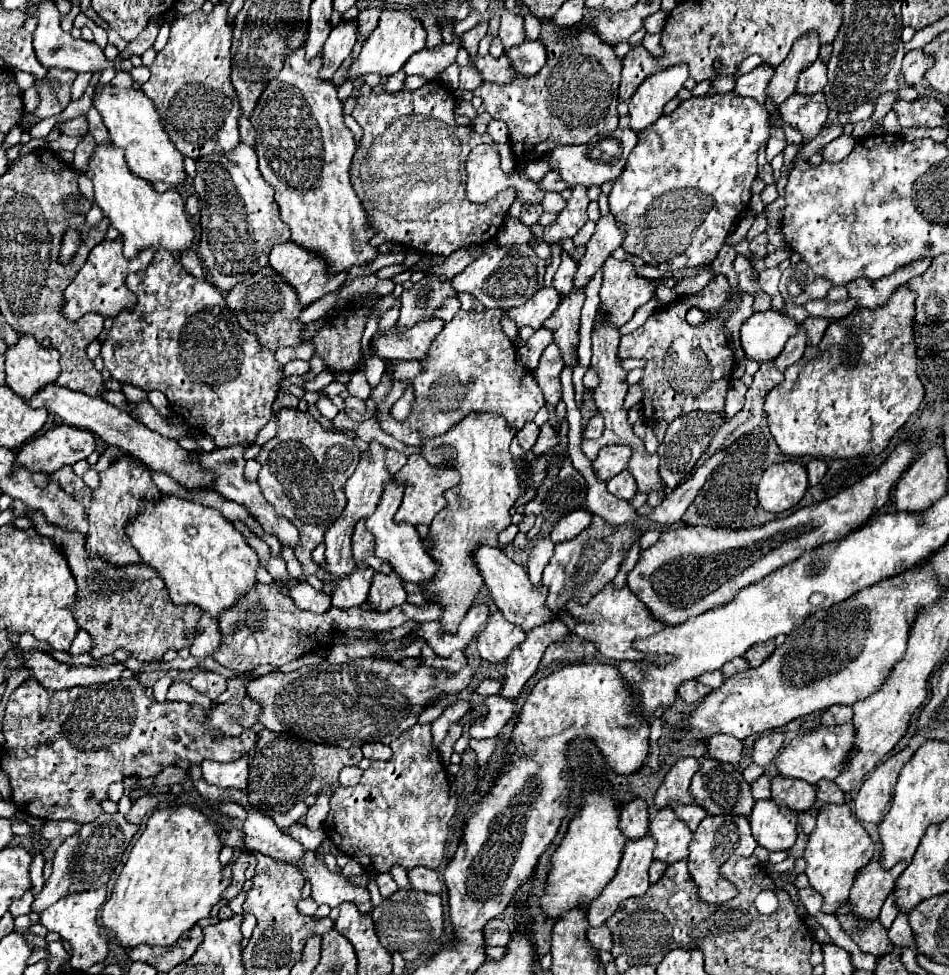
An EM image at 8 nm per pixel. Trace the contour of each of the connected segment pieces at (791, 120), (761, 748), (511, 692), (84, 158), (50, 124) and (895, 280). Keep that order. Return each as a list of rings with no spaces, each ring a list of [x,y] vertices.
[[[791,94],[785,102],[779,104],[781,120],[803,134],[803,144],[811,142],[827,120],[827,104],[823,104],[823,94],[819,96],[801,96]]]
[[[781,732],[763,734],[753,746],[753,762],[759,766],[767,766],[769,762],[773,762],[783,746],[783,740],[785,736]]]
[[[557,616],[555,620],[551,620],[551,624],[541,624],[539,628],[533,628],[531,632],[527,632],[525,642],[515,646],[511,656],[505,662],[507,666],[505,682],[501,684],[499,696],[507,700],[517,700],[523,684],[535,674],[547,646],[567,636],[569,636],[567,626]]]
[[[91,134],[83,136],[83,140],[81,140],[81,142],[77,144],[77,148],[75,148],[75,160],[73,160],[73,166],[79,168],[81,172],[85,172],[93,150],[95,150],[95,140],[93,140],[93,136],[91,136]]]
[[[58,115],[52,116],[31,127],[29,130],[31,137],[35,139],[46,137],[57,123],[58,117]]]
[[[921,258],[921,260],[915,260],[915,262],[895,270],[893,274],[889,274],[885,278],[879,278],[879,280],[857,278],[857,280],[851,280],[845,288],[849,290],[849,296],[857,298],[857,306],[875,308],[875,306],[885,304],[889,300],[889,296],[893,294],[893,290],[907,284],[913,276],[923,274],[931,266],[931,262],[933,262],[933,258]]]

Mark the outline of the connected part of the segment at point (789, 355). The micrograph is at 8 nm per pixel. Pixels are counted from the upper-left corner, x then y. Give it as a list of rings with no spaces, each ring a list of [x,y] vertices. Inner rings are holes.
[[[799,326],[799,332],[793,336],[793,338],[789,338],[787,340],[787,344],[785,344],[785,350],[777,356],[777,364],[779,364],[779,368],[783,368],[783,372],[785,372],[785,368],[789,368],[791,364],[795,364],[797,360],[801,360],[801,356],[803,356],[803,352],[805,352],[805,346],[807,346],[807,336],[805,336],[805,330],[803,330],[803,326]]]

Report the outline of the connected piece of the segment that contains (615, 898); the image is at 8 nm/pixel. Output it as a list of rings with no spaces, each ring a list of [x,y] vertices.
[[[645,836],[643,840],[629,840],[625,844],[625,850],[623,850],[623,858],[621,858],[621,864],[617,868],[617,874],[615,878],[603,888],[603,892],[599,894],[599,898],[595,898],[589,906],[589,912],[587,912],[587,920],[593,928],[599,928],[605,924],[605,920],[617,910],[617,906],[631,898],[631,896],[645,896],[647,888],[649,888],[649,876],[647,876],[647,870],[653,862],[653,848],[655,848],[655,842],[651,840],[651,836]]]

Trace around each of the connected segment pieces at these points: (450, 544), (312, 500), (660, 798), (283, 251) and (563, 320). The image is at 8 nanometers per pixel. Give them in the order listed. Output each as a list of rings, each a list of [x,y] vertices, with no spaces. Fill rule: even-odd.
[[[471,412],[463,420],[459,420],[449,432],[443,436],[425,440],[421,444],[423,456],[433,466],[449,465],[459,470],[461,482],[445,492],[447,508],[439,512],[431,524],[431,532],[427,536],[427,554],[437,562],[439,570],[433,580],[423,582],[423,596],[427,600],[433,600],[443,606],[441,632],[443,634],[455,634],[463,616],[475,602],[483,578],[479,570],[475,568],[473,552],[479,546],[495,546],[499,550],[505,550],[505,546],[499,544],[497,536],[501,530],[505,530],[511,524],[511,506],[515,500],[523,494],[523,488],[519,484],[519,476],[509,452],[509,444],[515,436],[515,428],[507,424],[507,420],[499,414],[489,412]],[[441,446],[451,446],[455,450],[455,456],[445,458],[441,454]]]
[[[283,408],[277,416],[279,432],[273,440],[261,446],[255,460],[261,464],[259,486],[263,496],[275,506],[277,514],[287,518],[299,530],[299,546],[293,548],[303,566],[303,576],[315,576],[319,566],[313,562],[311,552],[323,542],[321,534],[327,524],[333,524],[345,508],[345,482],[355,472],[361,454],[355,442],[341,432],[327,432],[309,414],[297,408]]]
[[[681,758],[673,764],[673,768],[663,778],[657,796],[655,806],[663,808],[669,802],[681,802],[681,804],[693,804],[695,798],[689,792],[689,784],[693,774],[701,768],[701,762],[697,758]]]
[[[295,242],[277,244],[269,254],[269,266],[277,274],[281,274],[283,280],[297,292],[297,302],[301,304],[301,308],[307,308],[315,300],[321,300],[323,296],[339,290],[343,286],[343,282],[347,280],[347,274],[327,276],[325,264],[319,260],[319,256],[309,256],[309,252],[303,252],[303,248],[299,248]]]
[[[571,292],[553,312],[553,316],[543,324],[543,328],[553,332],[553,342],[559,346],[565,366],[575,368],[577,362],[577,346],[579,346],[579,314],[585,300],[585,292]]]

